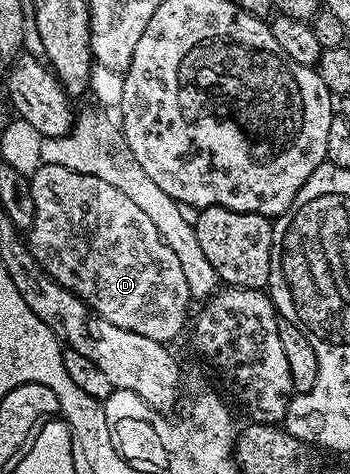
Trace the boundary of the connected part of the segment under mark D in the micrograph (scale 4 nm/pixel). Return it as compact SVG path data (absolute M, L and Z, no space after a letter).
M42 163L33 176L29 178L30 190L32 191L32 203L36 205L36 217L32 227L28 231L28 248L39 263L42 269L51 277L57 285L63 285L68 291L72 291L83 303L94 310L97 316L108 319L108 323L116 323L116 327L124 327L124 331L136 331L136 335L145 335L147 339L156 339L163 343L170 343L173 337L178 337L182 333L182 328L187 328L186 312L190 309L192 298L188 291L188 283L184 279L184 270L180 268L180 262L176 260L176 254L172 252L172 247L160 239L160 231L156 231L156 223L124 195L124 191L116 191L112 183L104 183L104 179L96 179L96 175L84 175L72 171L68 167L59 165L47 165Z

